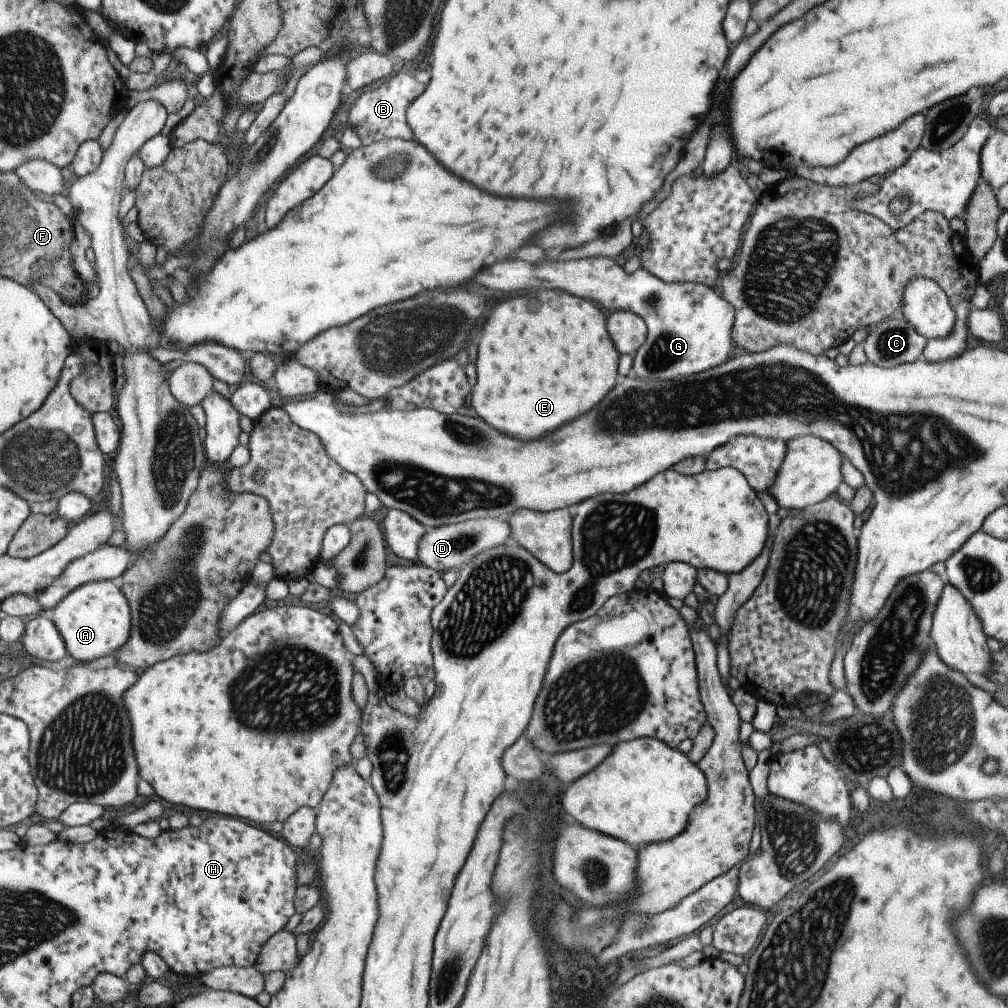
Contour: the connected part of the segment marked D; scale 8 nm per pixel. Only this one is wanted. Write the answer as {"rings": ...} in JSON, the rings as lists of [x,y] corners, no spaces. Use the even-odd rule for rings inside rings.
{"rings":[[[482,518],[466,520],[465,522],[426,528],[423,538],[419,540],[417,547],[417,561],[426,567],[442,574],[446,570],[453,570],[455,566],[467,564],[475,554],[485,552],[489,548],[505,544],[509,541],[509,526],[505,518]]]}

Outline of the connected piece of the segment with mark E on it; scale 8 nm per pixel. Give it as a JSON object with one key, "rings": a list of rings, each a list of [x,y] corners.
{"rings":[[[557,290],[527,292],[525,296],[515,296],[497,304],[491,308],[479,336],[474,362],[476,381],[470,387],[466,410],[471,410],[497,432],[521,442],[539,440],[561,424],[585,414],[615,386],[618,373],[620,354],[611,344],[605,326],[605,318],[597,304]]]}

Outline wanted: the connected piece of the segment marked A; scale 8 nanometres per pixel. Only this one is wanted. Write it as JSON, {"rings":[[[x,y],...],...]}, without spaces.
{"rings":[[[111,580],[86,582],[72,590],[49,612],[65,652],[79,662],[87,662],[99,657],[112,655],[121,648],[130,631],[130,610],[128,602],[119,587]]]}

